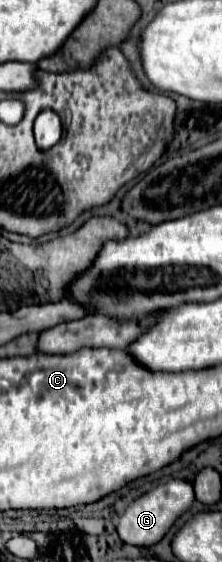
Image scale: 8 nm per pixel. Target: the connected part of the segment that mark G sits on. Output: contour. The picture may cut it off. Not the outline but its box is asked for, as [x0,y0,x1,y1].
[117,480,195,546]

